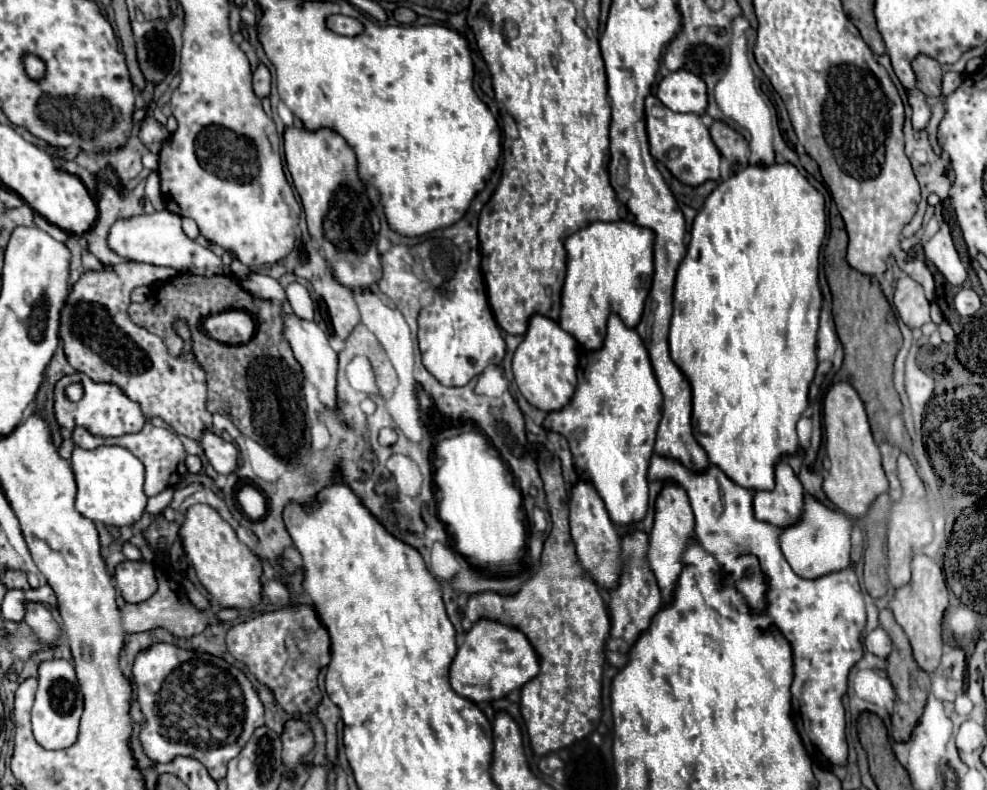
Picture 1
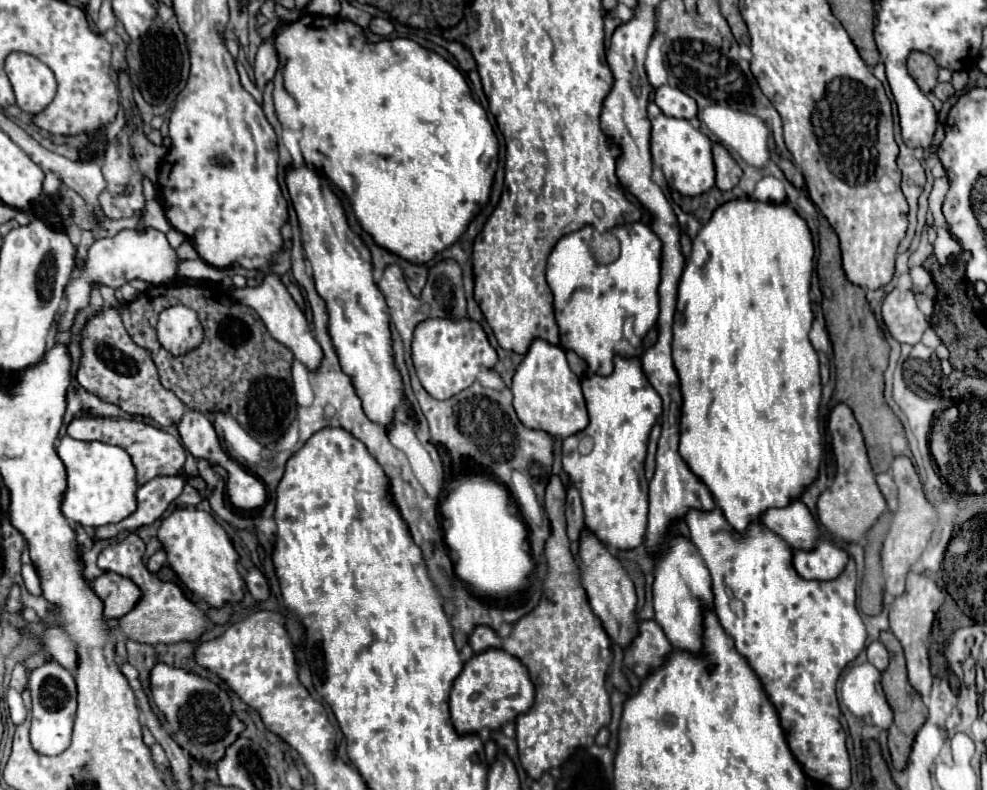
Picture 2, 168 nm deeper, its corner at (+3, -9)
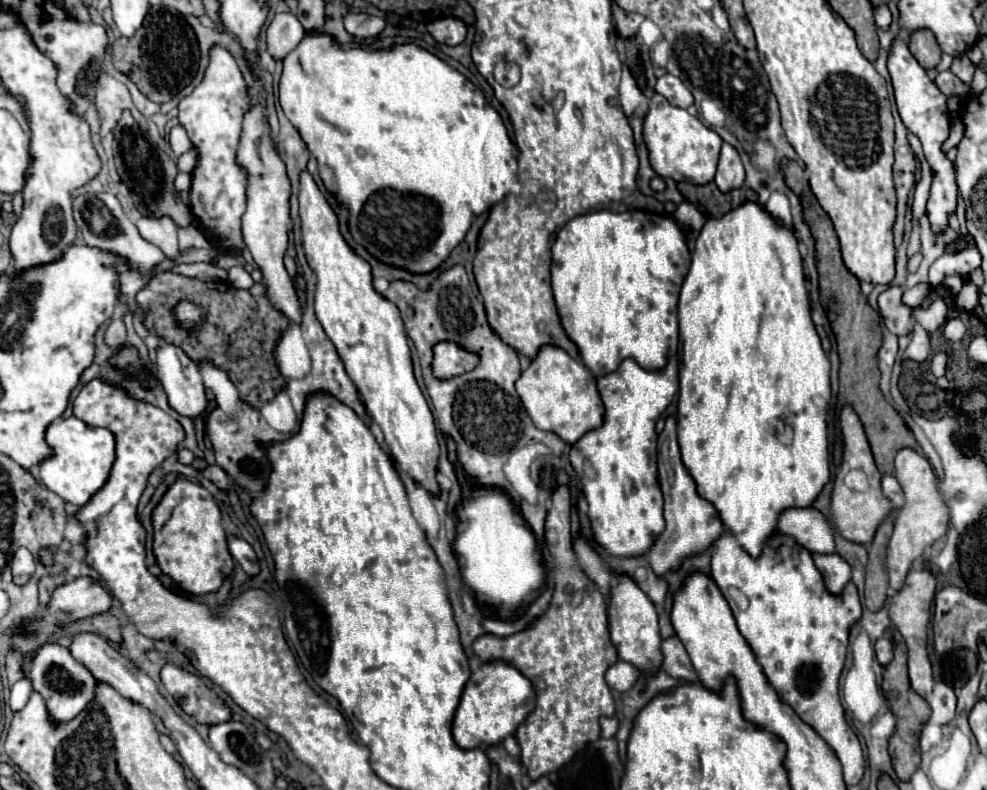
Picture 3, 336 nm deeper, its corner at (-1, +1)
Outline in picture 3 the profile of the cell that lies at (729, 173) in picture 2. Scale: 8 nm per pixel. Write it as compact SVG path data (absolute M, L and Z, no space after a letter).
M726 142L722 144L718 172L716 172L714 182L722 192L730 192L744 184L744 166L740 160L740 154L734 146L730 146Z

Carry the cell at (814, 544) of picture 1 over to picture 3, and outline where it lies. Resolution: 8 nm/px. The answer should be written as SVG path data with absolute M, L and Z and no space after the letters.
M812 554L812 556L814 556L816 568L824 576L826 588L832 594L840 594L852 574L848 562L840 554Z

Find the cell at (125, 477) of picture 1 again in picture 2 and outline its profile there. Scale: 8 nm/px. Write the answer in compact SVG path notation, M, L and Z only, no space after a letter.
M64 436L58 442L56 452L68 474L68 486L60 502L60 510L68 520L82 526L104 526L110 522L120 522L136 510L136 470L126 450L98 440L86 442Z

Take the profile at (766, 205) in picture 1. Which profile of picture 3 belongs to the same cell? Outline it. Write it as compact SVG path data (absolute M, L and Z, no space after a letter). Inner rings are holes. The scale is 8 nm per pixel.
M744 202L740 204L738 208L730 210L728 214L724 214L722 218L718 220L706 220L698 240L696 240L696 250L694 250L694 256L692 256L692 266L690 266L690 272L688 276L684 278L684 284L682 284L682 290L680 290L680 300L678 300L678 324L680 324L680 344L678 344L678 376L680 376L680 394L678 394L678 444L680 444L680 452L682 452L682 462L684 466L688 468L688 472L692 474L692 478L696 480L696 486L698 486L698 492L702 498L710 500L716 510L720 512L720 518L724 522L724 526L736 536L736 540L742 544L742 548L750 554L750 556L758 556L762 552L762 546L766 542L766 538L774 532L776 528L776 520L778 520L778 514L784 510L784 508L790 508L790 506L798 506L798 508L804 508L804 506L810 506L814 502L814 498L822 492L824 484L828 482L830 478L830 464L828 464L828 434L826 434L826 414L828 414L828 402L830 402L830 362L828 362L828 356L824 354L822 350L822 344L820 344L820 338L816 334L816 328L812 324L812 318L810 318L810 302L808 302L808 292L806 292L806 278L804 278L804 266L802 266L802 254L800 254L800 240L794 236L794 232L790 228L784 228L772 214L768 214L760 204L756 202ZM780 418L788 418L788 422L794 426L794 440L790 446L784 446L776 440L776 430L780 428L782 430L782 422Z

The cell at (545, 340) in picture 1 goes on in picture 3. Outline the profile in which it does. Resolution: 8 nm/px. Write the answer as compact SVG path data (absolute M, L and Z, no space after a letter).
M546 344L538 350L536 358L532 358L530 366L520 374L516 392L534 426L556 432L568 444L574 444L584 432L602 424L604 404L600 400L594 376L584 368L584 364L574 360L558 346Z

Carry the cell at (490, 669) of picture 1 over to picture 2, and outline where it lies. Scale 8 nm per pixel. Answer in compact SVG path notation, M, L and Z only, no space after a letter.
M490 648L468 660L450 694L450 714L460 736L478 734L482 728L492 732L500 730L506 722L514 722L520 714L528 712L532 704L534 686L528 678L528 670L522 666L522 662L518 662L518 658L496 648Z

